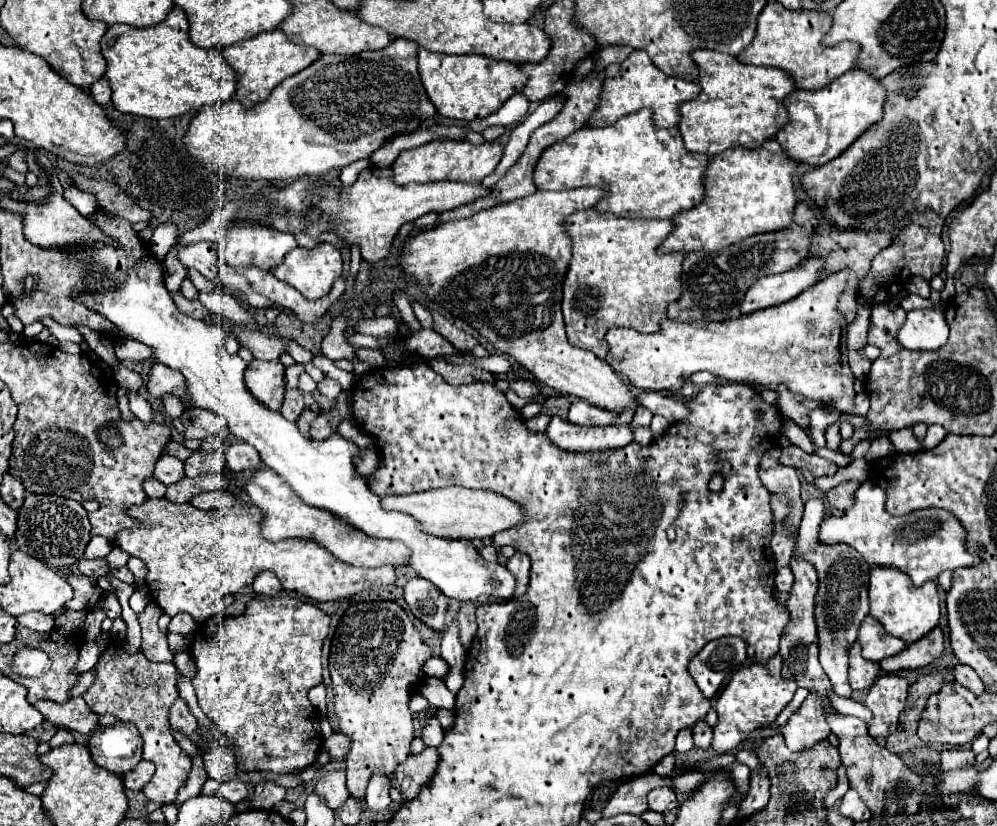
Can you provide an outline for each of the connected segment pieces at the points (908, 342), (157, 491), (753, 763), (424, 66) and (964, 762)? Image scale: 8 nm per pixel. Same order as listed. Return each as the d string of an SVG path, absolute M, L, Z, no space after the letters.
M910 310L896 340L910 350L938 350L946 344L949 327L942 310Z
M148 478L144 488L148 492L148 498L164 498L166 494L166 486L162 486L162 482L158 482L156 478Z
M738 750L738 752L736 752L736 762L746 764L746 766L752 768L752 770L758 768L758 758L756 758L756 754L750 752L750 750Z
M420 48L418 50L418 72L430 102L438 114L454 120L480 120L486 118L526 84L526 74L520 74L518 66L504 60L494 60L482 54L438 54Z
M950 748L938 754L940 770L958 770L972 764L976 764L976 754L968 748Z

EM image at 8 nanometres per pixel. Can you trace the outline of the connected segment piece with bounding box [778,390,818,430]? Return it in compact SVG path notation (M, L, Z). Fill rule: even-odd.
M782 390L782 396L780 396L778 404L782 406L782 412L804 430L808 428L808 412L812 408L818 408L818 402L810 402L810 398L790 394L788 390Z

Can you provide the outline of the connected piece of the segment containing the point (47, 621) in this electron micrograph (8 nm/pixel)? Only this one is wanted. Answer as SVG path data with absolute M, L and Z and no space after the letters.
M28 612L28 614L22 614L18 616L18 622L20 626L26 626L26 628L32 628L36 632L50 632L56 624L56 618L52 614L42 614L42 612Z

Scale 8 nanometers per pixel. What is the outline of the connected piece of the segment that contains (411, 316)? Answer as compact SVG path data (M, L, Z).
M395 290L393 292L393 301L394 306L396 306L396 308L398 308L398 312L400 312L400 318L410 326L410 330L412 330L412 332L418 332L422 326L420 326L420 322L416 320L414 310L412 310L410 300L408 296L406 296L406 292Z

